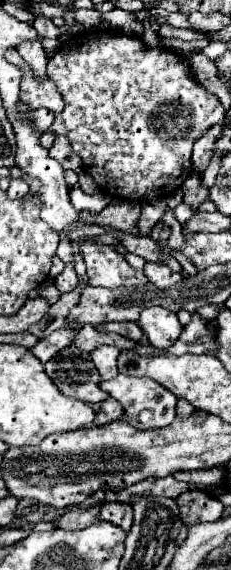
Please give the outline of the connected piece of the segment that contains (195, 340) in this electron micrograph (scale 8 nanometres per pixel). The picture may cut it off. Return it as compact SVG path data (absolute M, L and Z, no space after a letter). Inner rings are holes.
M193 314L193 320L183 328L181 336L177 338L175 346L169 346L167 350L155 350L153 346L137 344L135 352L141 356L159 356L159 354L207 354L211 348L215 348L215 330L207 326L203 318Z

